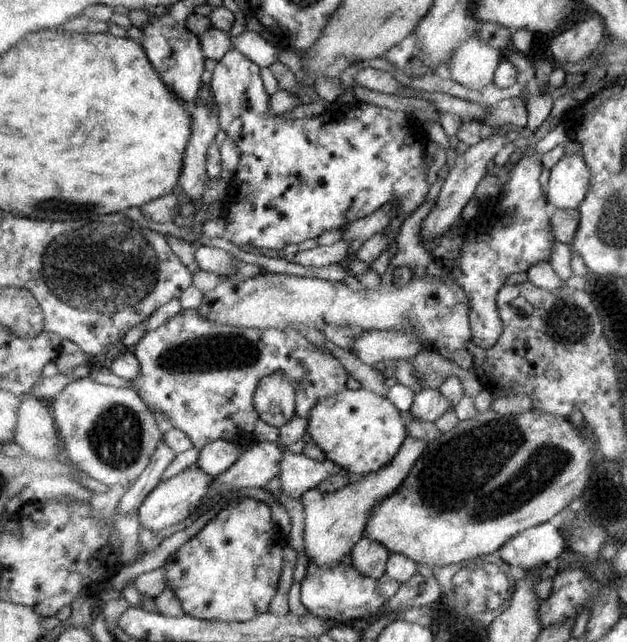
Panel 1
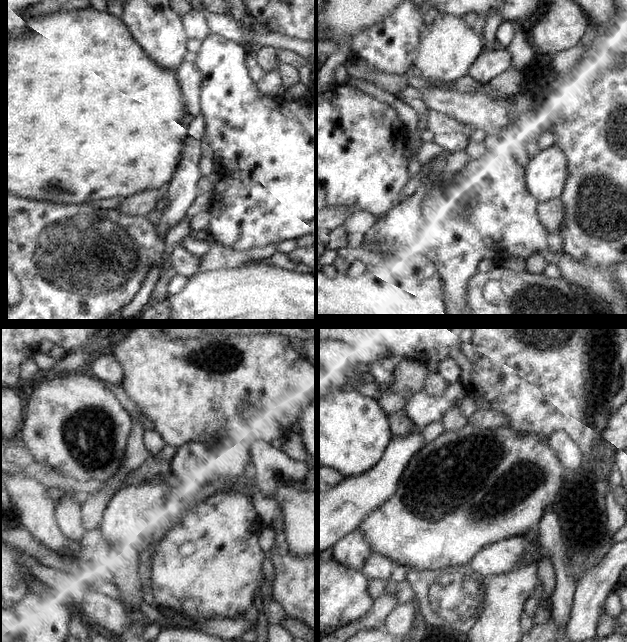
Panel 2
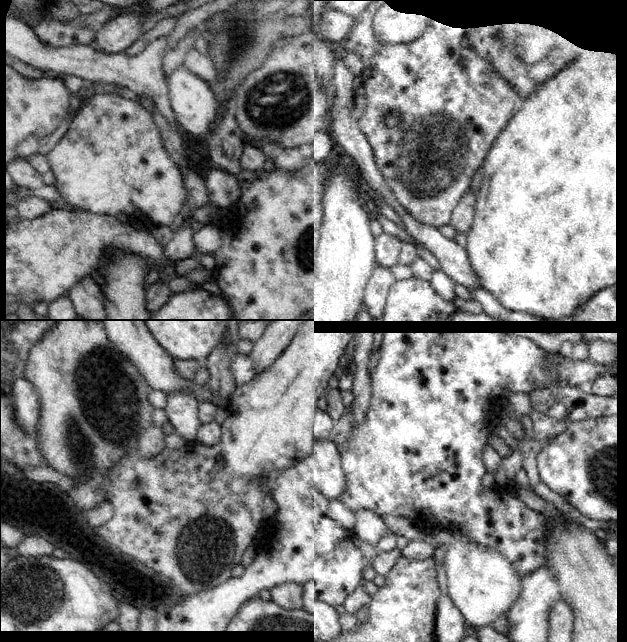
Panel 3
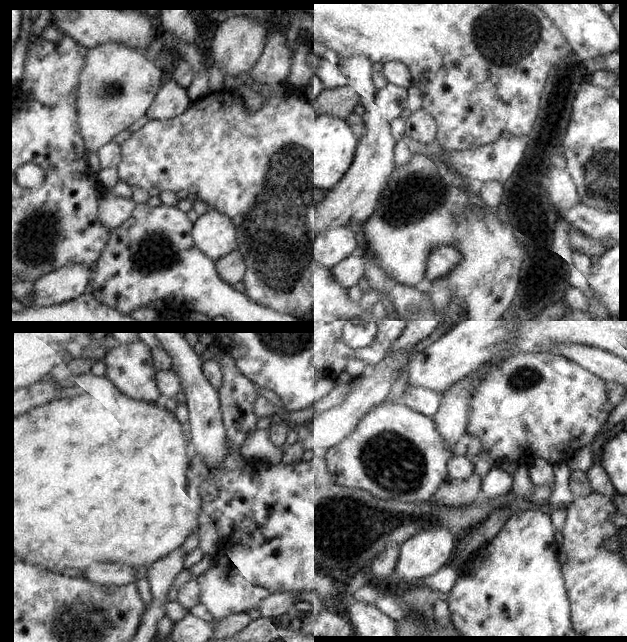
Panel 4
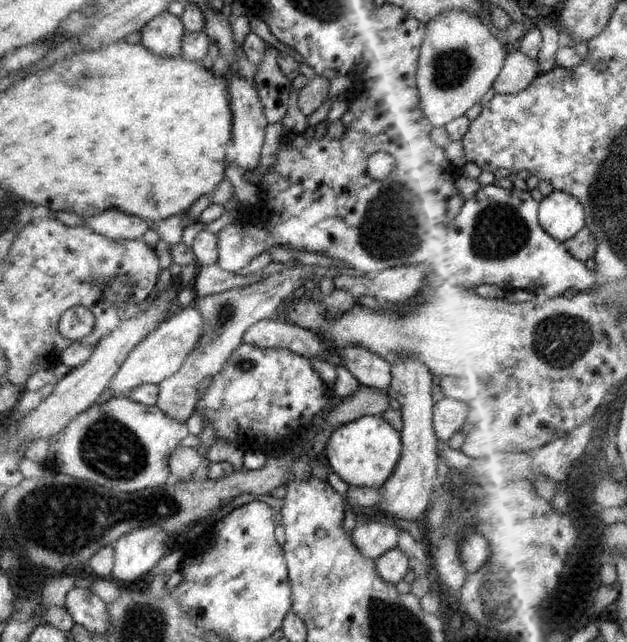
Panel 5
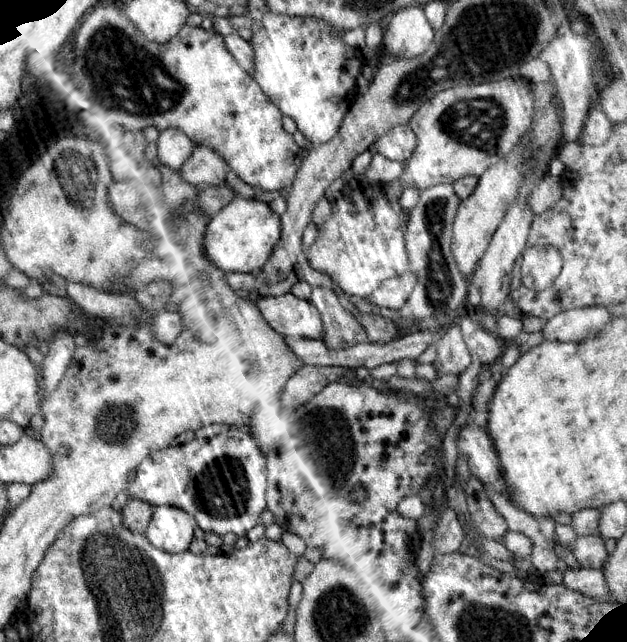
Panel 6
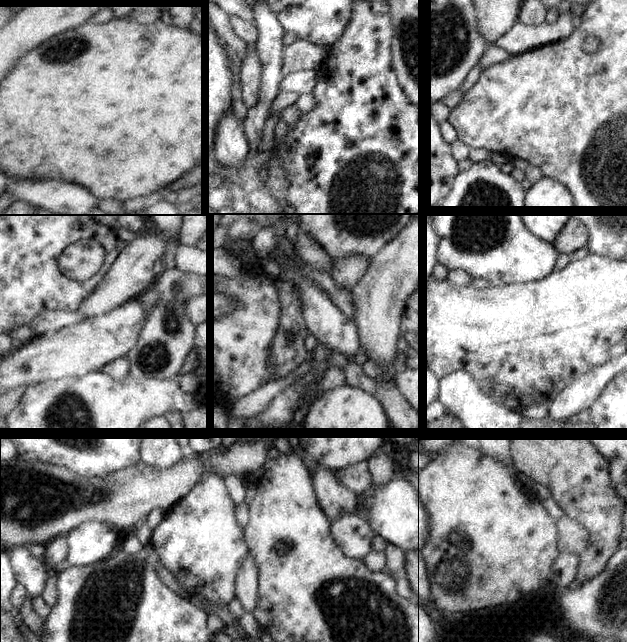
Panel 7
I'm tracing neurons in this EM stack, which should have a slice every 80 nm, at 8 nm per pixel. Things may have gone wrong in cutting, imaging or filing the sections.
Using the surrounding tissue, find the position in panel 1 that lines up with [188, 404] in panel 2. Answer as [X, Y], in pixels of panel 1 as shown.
[213, 402]

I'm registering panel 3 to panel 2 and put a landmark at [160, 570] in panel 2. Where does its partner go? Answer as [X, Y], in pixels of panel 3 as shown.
[129, 108]

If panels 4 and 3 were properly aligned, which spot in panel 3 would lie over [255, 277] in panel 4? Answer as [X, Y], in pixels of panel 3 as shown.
[269, 616]

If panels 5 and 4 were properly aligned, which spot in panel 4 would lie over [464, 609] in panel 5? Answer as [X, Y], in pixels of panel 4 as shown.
[418, 310]

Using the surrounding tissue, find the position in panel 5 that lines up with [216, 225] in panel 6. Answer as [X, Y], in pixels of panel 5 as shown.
[386, 471]

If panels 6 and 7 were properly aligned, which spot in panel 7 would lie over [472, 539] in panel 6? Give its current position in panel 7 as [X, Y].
[272, 47]

